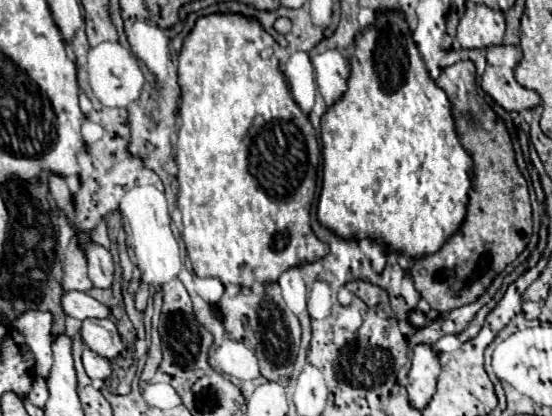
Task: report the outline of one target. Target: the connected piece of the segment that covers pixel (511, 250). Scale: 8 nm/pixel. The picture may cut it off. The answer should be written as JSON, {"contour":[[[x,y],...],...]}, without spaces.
{"contour":[[[459,61],[445,67],[435,83],[447,93],[459,141],[475,163],[463,225],[437,253],[417,257],[411,265],[415,289],[431,309],[445,313],[473,303],[489,287],[493,277],[525,249],[533,233],[533,223],[527,181],[517,169],[511,137],[503,119],[497,117],[481,99],[473,61]]]}

